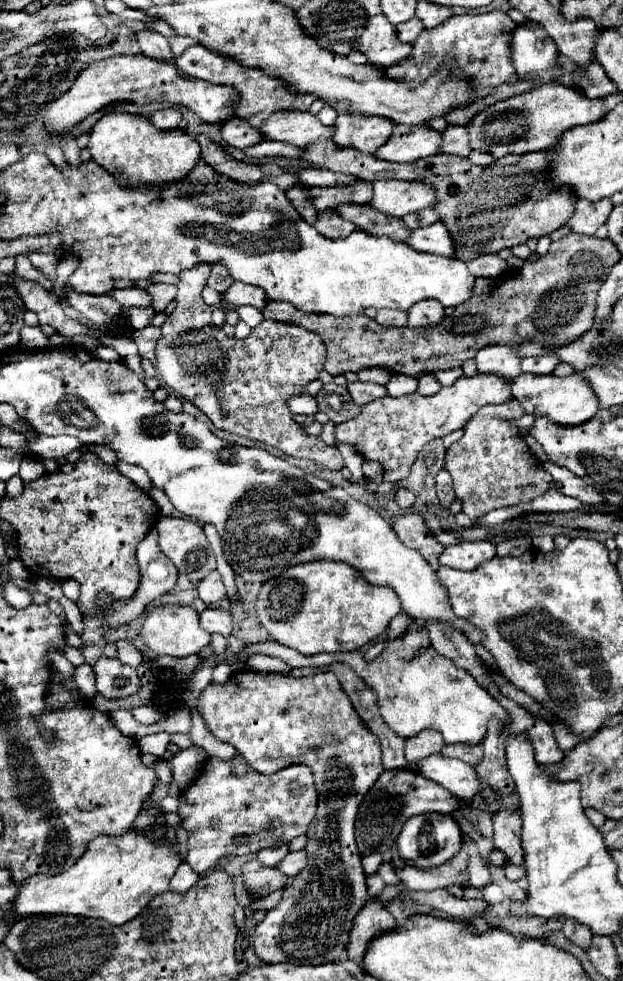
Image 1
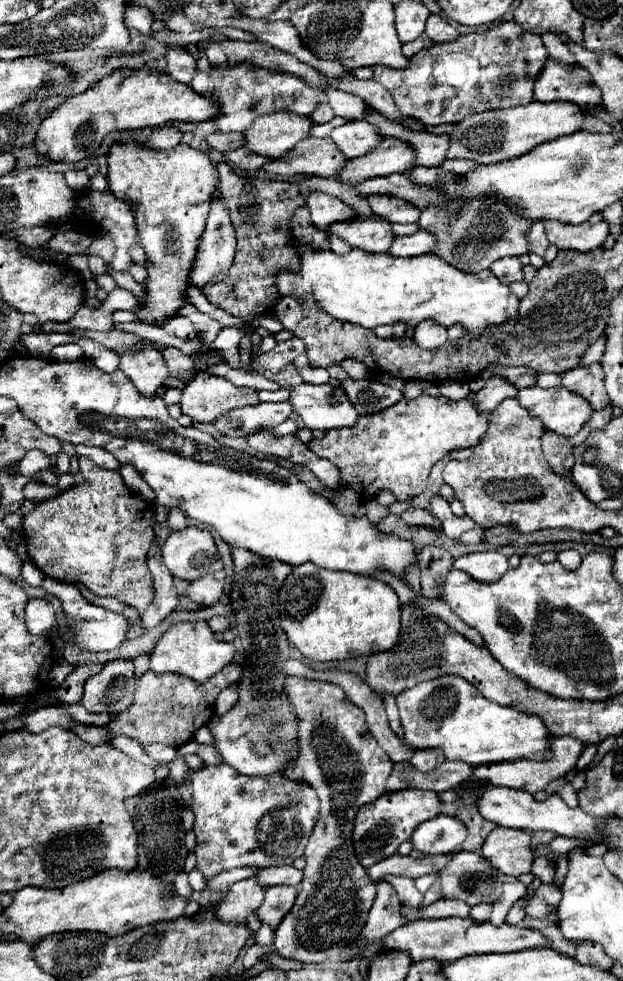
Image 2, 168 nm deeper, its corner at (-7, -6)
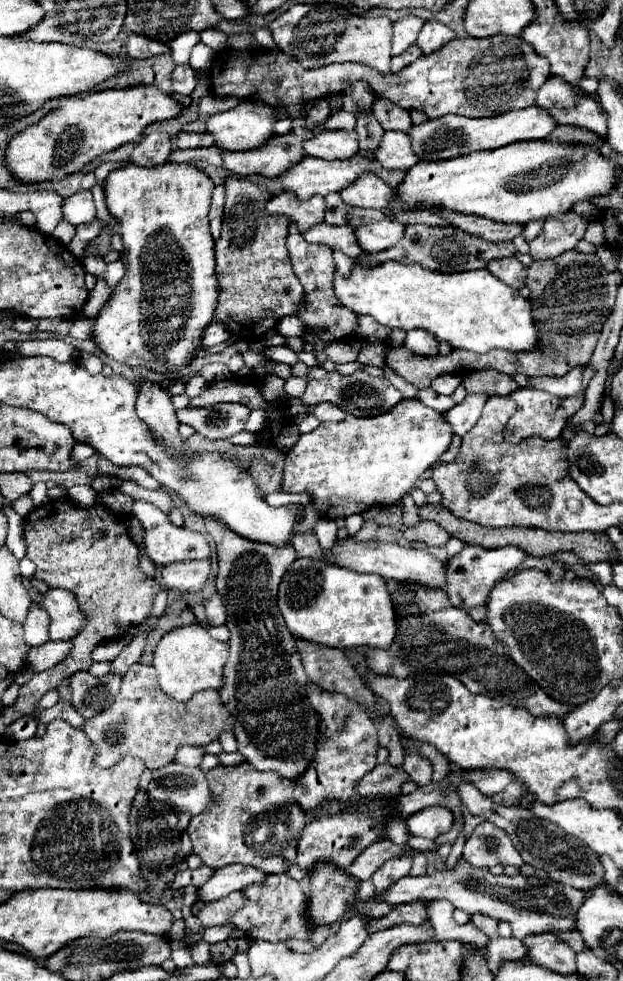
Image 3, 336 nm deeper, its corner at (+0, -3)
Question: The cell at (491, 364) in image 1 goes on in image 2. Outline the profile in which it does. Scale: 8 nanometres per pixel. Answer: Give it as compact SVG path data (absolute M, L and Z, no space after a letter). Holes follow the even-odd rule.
M493 376L493 380L487 380L485 386L473 396L481 412L493 412L505 398L517 396L519 388L513 388L509 380L501 380L499 376Z

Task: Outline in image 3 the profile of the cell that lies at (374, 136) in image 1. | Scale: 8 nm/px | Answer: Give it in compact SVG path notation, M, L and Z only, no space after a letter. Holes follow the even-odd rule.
M322 131L308 139L302 149L304 155L310 157L326 161L344 161L346 157L354 157L354 153L358 153L358 137L354 131Z

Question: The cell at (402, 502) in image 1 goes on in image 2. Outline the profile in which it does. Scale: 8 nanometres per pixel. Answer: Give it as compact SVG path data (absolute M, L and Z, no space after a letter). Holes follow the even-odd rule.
M413 506L413 508L405 510L401 514L401 518L403 518L405 524L411 524L411 526L431 526L431 528L437 528L441 524L433 514L429 514L425 508L419 508L419 506Z

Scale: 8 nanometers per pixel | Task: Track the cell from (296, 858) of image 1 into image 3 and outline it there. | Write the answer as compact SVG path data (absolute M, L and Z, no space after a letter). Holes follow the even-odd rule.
M228 865L222 869L216 869L210 881L198 889L198 899L208 903L208 901L218 901L232 891L240 891L250 883L262 883L266 879L266 873L260 869L254 869L250 865Z

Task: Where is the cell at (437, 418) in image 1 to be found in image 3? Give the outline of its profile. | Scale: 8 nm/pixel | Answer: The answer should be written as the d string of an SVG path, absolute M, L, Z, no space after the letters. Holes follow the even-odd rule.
M404 399L394 409L378 417L360 419L346 415L344 421L322 423L316 431L300 435L300 441L284 457L280 491L308 493L312 497L312 505L324 519L344 519L348 515L362 513L372 505L392 505L406 495L416 485L420 475L440 459L440 455L448 449L452 435L450 423L442 417L442 413L426 407L420 399Z

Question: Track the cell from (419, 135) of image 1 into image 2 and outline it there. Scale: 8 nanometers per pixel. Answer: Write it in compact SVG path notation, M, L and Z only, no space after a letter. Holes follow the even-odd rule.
M385 138L375 150L369 154L349 160L345 170L339 174L341 182L355 184L365 178L375 178L375 176L389 176L395 172L405 172L415 166L415 152L405 144L403 140L397 138Z

